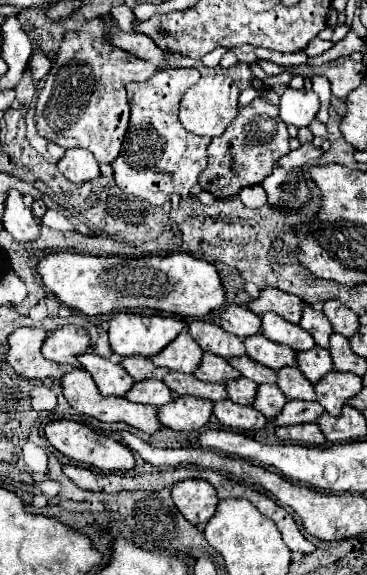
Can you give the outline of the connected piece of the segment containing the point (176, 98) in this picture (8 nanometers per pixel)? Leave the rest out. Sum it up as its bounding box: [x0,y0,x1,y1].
[112,68,210,204]

